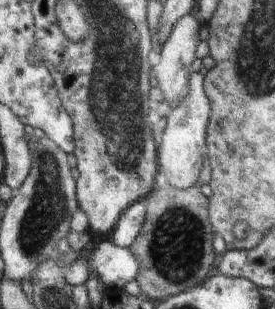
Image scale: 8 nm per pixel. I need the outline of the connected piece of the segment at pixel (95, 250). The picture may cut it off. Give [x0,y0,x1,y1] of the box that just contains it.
[78,239,140,289]

